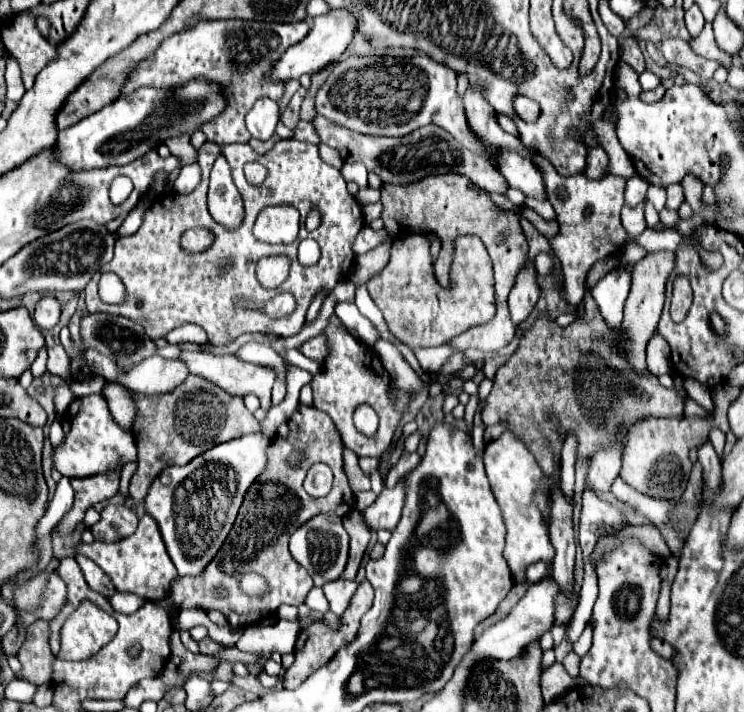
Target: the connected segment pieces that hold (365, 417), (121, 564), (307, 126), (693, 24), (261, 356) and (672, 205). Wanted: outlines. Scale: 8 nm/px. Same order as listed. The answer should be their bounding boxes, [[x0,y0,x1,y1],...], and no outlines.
[[354,407,378,435],[76,515,174,601],[294,121,320,145],[686,3,704,37],[238,341,284,379],[666,183,685,209]]

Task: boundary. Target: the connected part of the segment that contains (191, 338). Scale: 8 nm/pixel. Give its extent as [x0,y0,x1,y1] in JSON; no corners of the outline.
[164,324,207,344]

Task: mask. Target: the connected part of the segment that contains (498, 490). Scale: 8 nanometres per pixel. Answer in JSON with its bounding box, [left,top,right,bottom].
[484,433,554,583]

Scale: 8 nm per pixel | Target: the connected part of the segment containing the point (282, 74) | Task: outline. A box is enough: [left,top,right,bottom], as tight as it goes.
[270,11,354,83]

